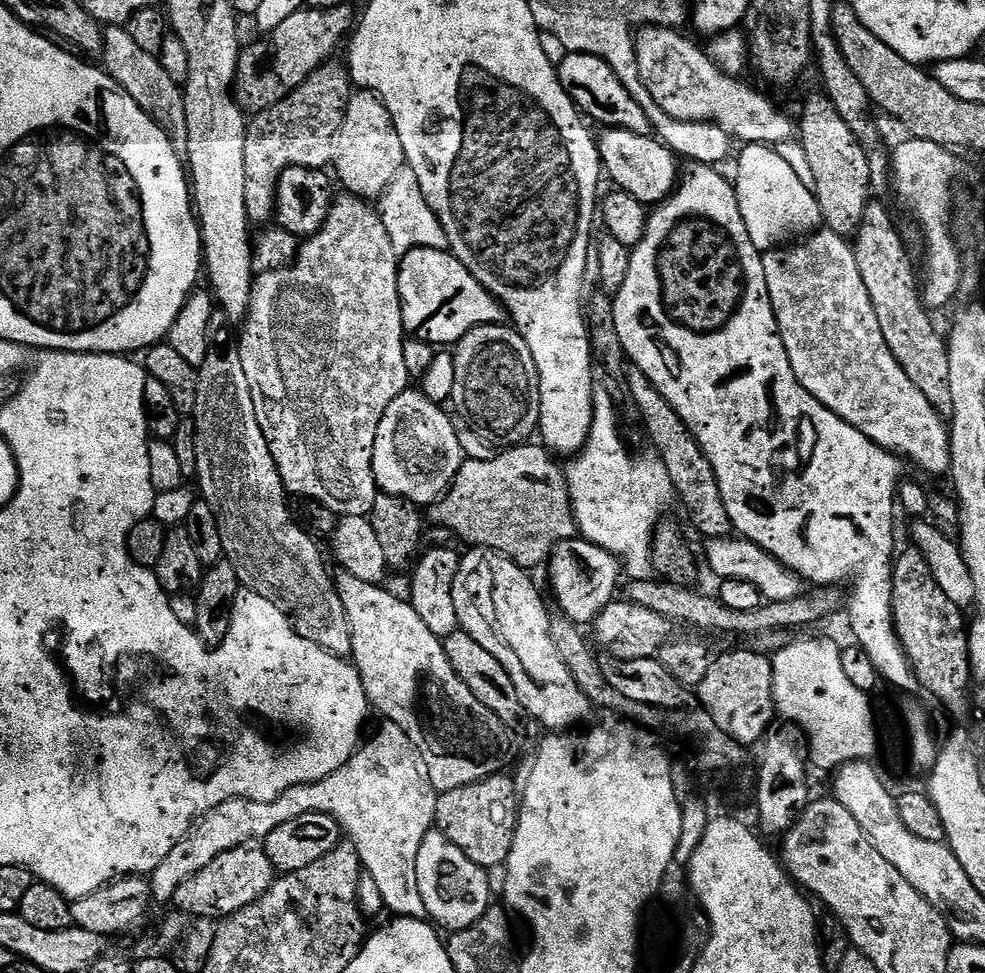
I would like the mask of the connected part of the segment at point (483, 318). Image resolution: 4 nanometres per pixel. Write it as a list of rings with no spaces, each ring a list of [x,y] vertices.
[[[412,248],[403,253],[394,278],[400,291],[399,323],[409,337],[433,346],[459,345],[472,328],[483,324],[499,324],[506,313],[499,300],[487,292],[474,274],[451,251],[443,248]]]

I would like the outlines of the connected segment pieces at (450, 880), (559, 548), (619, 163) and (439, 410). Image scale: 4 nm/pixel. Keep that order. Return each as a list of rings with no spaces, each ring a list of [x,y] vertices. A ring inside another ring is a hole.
[[[438,830],[426,834],[422,850],[418,850],[416,873],[418,890],[422,894],[422,902],[426,902],[428,916],[441,929],[448,928],[449,933],[460,932],[478,922],[490,906],[487,871],[470,862],[470,858],[466,858],[466,854],[458,850],[458,846],[447,843]]]
[[[573,538],[564,543],[557,544],[550,557],[552,564],[552,588],[556,591],[556,600],[560,603],[559,611],[563,615],[575,617],[576,612],[584,612],[588,622],[595,621],[600,612],[607,604],[612,603],[616,588],[616,579],[622,576],[622,564],[617,557],[610,555],[606,550],[602,550],[596,544],[590,544],[583,538]]]
[[[608,126],[598,136],[600,163],[603,171],[616,183],[615,187],[628,192],[632,199],[645,206],[659,206],[672,195],[678,184],[676,163],[678,157],[663,140],[652,134],[645,134],[631,128]],[[652,204],[652,205],[651,205]]]
[[[405,390],[386,406],[374,442],[372,472],[381,493],[399,496],[413,505],[435,505],[451,488],[464,465],[466,453],[452,420],[439,403],[428,399],[423,391]]]

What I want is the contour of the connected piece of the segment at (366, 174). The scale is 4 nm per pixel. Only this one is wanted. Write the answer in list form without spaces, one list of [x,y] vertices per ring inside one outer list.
[[[367,90],[349,96],[344,121],[334,141],[331,162],[331,167],[336,168],[335,179],[344,183],[343,191],[361,198],[379,198],[396,181],[405,164],[402,138],[398,138],[398,130],[392,125],[380,97]]]

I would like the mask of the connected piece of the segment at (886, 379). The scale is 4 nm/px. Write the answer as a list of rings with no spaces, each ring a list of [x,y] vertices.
[[[820,230],[809,235],[803,242],[773,248],[772,251],[763,253],[763,257],[764,273],[768,283],[768,297],[776,315],[776,325],[780,328],[780,337],[786,346],[790,366],[794,370],[800,385],[814,398],[818,398],[818,402],[826,405],[831,412],[838,414],[838,418],[842,418],[850,426],[854,426],[862,434],[866,434],[866,438],[874,441],[879,448],[885,448],[888,452],[903,458],[905,461],[913,460],[924,472],[947,473],[951,462],[949,425],[946,423],[945,417],[932,409],[932,403],[926,398],[926,394],[922,394],[922,390],[918,390],[918,386],[914,386],[914,382],[910,382],[910,378],[906,378],[906,370],[902,370],[902,366],[896,361],[894,354],[890,354],[890,346],[886,346],[886,338],[882,338],[882,326],[878,326],[878,314],[874,314],[870,294],[866,294],[866,282],[862,282],[862,274],[858,274],[855,247],[845,237],[839,236],[837,232]]]

